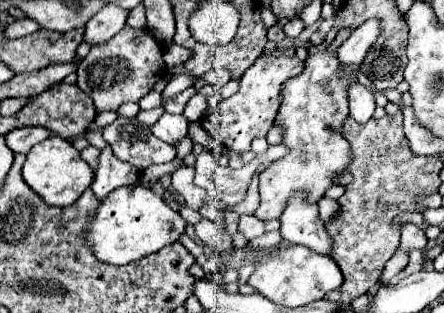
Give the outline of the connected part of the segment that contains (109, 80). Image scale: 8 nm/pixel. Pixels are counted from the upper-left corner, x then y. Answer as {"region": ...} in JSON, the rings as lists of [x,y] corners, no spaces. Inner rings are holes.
{"region":[[[128,24],[114,36],[114,40],[94,46],[78,66],[78,88],[86,92],[96,106],[96,112],[118,110],[122,102],[140,102],[152,86],[164,76],[166,64],[162,58],[162,46],[150,36],[148,30],[134,30]]]}

